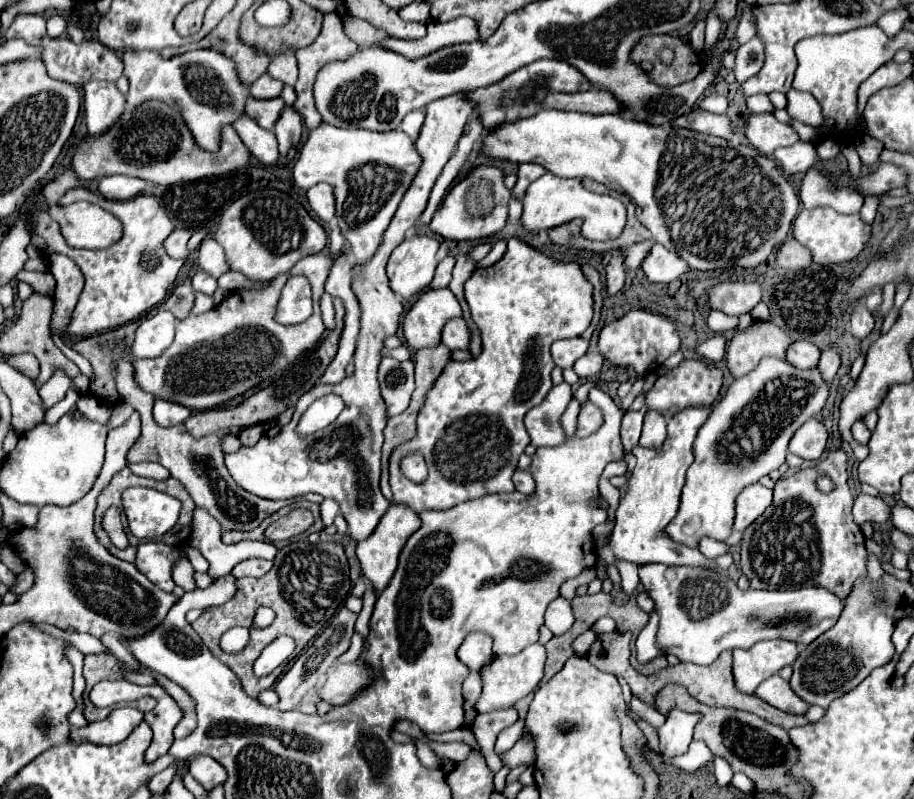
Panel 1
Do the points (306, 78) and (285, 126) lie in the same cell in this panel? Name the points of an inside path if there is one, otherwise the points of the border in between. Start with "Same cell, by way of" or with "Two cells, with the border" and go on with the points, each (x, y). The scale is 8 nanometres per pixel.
Two cells, with the border (293, 106), (293, 108), (302, 116), (304, 124)

